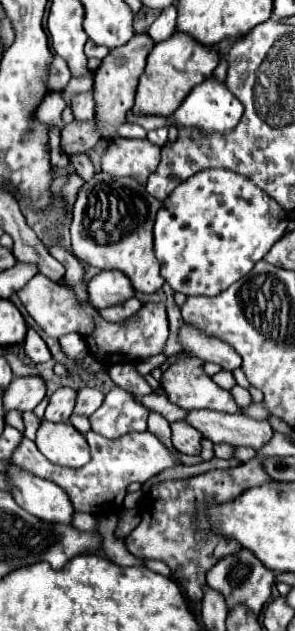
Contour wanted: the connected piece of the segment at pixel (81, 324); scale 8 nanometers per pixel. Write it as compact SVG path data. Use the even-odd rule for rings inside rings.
M42 274L34 276L24 288L20 288L18 296L24 308L28 310L28 314L48 336L60 338L70 332L80 334L88 344L88 352L104 366L138 362L142 358L162 354L162 348L168 338L168 316L166 316L166 306L162 302L144 304L134 316L130 316L130 320L106 322L102 320L102 316L98 316L98 310L92 304L78 304L70 288L64 288L64 284L60 282L46 280L46 276Z

